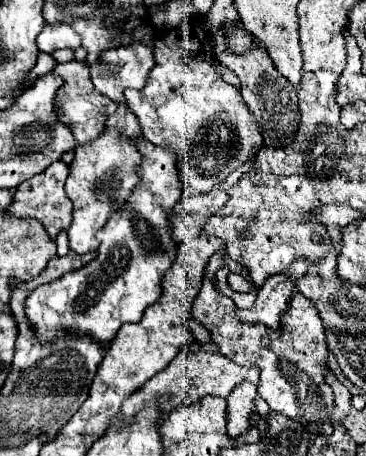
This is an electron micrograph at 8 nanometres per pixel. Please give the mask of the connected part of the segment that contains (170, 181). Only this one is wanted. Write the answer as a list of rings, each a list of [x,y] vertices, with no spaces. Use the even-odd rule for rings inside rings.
[[[145,138],[133,140],[137,146],[137,152],[141,154],[141,164],[137,166],[139,182],[135,184],[131,198],[127,198],[125,206],[121,206],[107,224],[99,230],[99,248],[97,258],[87,262],[87,266],[67,272],[65,276],[43,284],[35,288],[25,302],[25,318],[31,326],[31,332],[41,342],[53,342],[55,338],[65,338],[67,330],[79,330],[79,334],[91,334],[91,338],[99,338],[99,342],[111,342],[117,334],[117,330],[127,322],[139,322],[143,316],[143,310],[157,302],[163,294],[161,282],[165,278],[165,272],[171,268],[171,262],[175,262],[177,254],[177,242],[171,238],[171,210],[179,204],[179,198],[183,198],[185,186],[179,182],[179,166],[175,152],[155,146]]]

